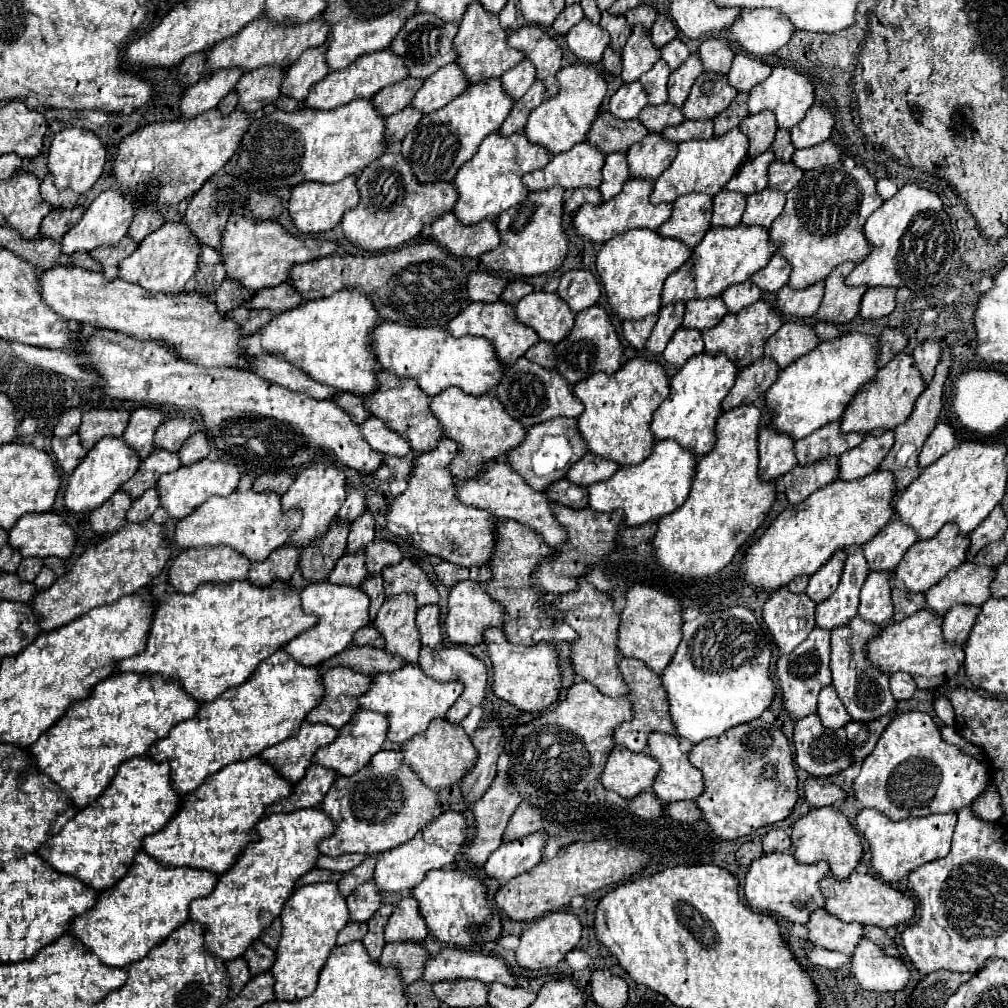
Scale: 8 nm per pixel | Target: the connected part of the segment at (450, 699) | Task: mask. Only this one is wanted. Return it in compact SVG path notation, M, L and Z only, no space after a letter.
M405 665L403 669L393 673L373 675L373 687L365 695L361 695L359 705L363 709L383 713L389 719L387 739L391 743L403 745L411 737L427 731L433 719L445 719L449 707L453 707L461 693L463 693L461 681L435 681L429 679L419 665Z

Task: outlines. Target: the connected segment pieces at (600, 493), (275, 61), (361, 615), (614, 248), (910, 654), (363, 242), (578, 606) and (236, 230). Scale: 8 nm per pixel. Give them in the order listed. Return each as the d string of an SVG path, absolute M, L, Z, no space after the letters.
M657 441L649 459L639 465L621 467L609 481L589 485L589 507L599 513L611 513L615 509L625 511L625 525L635 527L649 521L657 521L663 515L673 513L685 503L691 481L695 475L697 455L675 441Z
M261 15L259 19L253 19L251 23L247 23L237 35L217 43L209 51L207 65L211 71L231 69L231 67L239 67L243 71L253 71L263 65L289 67L301 57L303 51L323 45L327 41L327 33L329 33L329 23L323 17L315 17L309 23L293 23L293 27L277 27L277 23L269 23L269 19L265 19L265 15Z
M313 583L301 591L301 603L307 613L315 613L319 617L319 623L295 637L291 643L287 643L283 649L293 655L301 665L319 667L327 659L339 655L347 647L353 645L353 633L361 627L367 627L371 623L369 619L369 597L355 587L345 585L333 585L333 583Z
M631 229L607 241L597 255L597 273L607 291L607 299L615 315L625 319L641 319L651 313L659 313L663 307L661 291L669 273L675 273L693 255L693 249L685 247L679 239L661 237L651 229Z
M921 609L911 617L903 619L901 623L885 625L881 633L873 641L869 641L871 663L889 675L897 671L909 673L921 689L943 685L947 679L951 679L959 671L959 667L963 665L965 653L963 653L963 645L945 643L941 635L941 623L943 623L943 617L939 617L935 611Z
M385 153L365 167L359 173L357 187L361 191L361 203L343 215L341 227L351 243L367 251L395 249L411 241L421 233L423 225L453 211L457 203L457 189L453 189L453 183L419 183L409 163L393 153Z
M585 579L581 581L579 589L573 593L565 593L555 601L555 607L561 609L565 613L565 621L581 635L575 643L571 643L571 659L573 659L573 667L577 671L579 677L583 677L585 681L593 683L599 687L599 691L607 697L625 697L629 695L629 685L625 681L621 681L621 671L617 669L619 663L619 649L617 649L617 631L619 631L619 613L613 609L613 599L607 593L597 591L591 583L587 583Z
M231 217L223 233L221 259L227 267L229 279L239 281L243 287L249 287L253 291L259 291L265 287L289 283L291 281L289 273L293 265L333 255L337 253L337 249L339 245L333 241L319 241L315 237L297 237L285 231L277 221L253 223L245 217Z

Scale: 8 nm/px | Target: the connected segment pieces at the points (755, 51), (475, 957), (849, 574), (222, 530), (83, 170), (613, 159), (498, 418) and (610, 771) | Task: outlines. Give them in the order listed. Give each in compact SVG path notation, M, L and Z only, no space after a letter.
M747 9L729 27L729 37L749 55L761 57L777 53L781 47L785 47L795 31L797 29L793 29L793 23L789 23L781 11Z
M443 949L439 955L429 957L425 965L423 979L429 983L437 983L441 979L479 979L483 983L503 983L509 987L517 987L517 981L505 961L501 957L491 957L491 955L481 955L481 953L471 953L463 949Z
M853 549L847 553L845 569L841 575L841 583L837 591L817 605L817 625L823 629L835 629L847 625L859 607L859 591L863 587L865 577L869 575L869 565L861 549Z
M235 491L229 497L209 497L201 507L197 507L189 517L181 519L175 529L175 543L181 549L209 547L209 545L229 545L243 553L251 561L265 561L271 551L289 543L295 527L301 525L301 511L281 509L281 497L273 491Z
M67 127L61 133L55 135L51 149L49 149L49 171L55 177L55 187L57 189L73 189L77 195L89 191L95 181L101 177L103 167L105 167L105 147L101 143L101 139L87 129L79 129L79 127Z
M609 153L605 167L603 167L603 183L599 191L603 193L603 199L609 201L617 197L623 189L623 183L631 179L629 169L627 169L627 155L625 153Z
M449 387L447 391L431 399L431 411L443 423L447 437L463 447L463 451L453 459L449 467L459 481L477 477L483 471L485 463L507 455L507 451L519 447L519 443L525 439L525 427L517 419L513 419L505 411L505 407L501 407L501 401L495 395L473 397L459 391L457 387Z
M615 745L601 775L601 783L623 799L633 799L653 787L657 773L659 763L649 753L633 753L623 745Z

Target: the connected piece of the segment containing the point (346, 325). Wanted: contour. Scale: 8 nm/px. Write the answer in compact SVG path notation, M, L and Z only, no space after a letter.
M339 291L327 299L307 301L297 309L275 315L273 321L265 325L259 333L263 335L261 345L267 353L283 357L285 361L313 375L315 381L323 385L331 385L339 391L367 395L369 391L377 389L379 367L377 367L377 359L373 353L373 345L371 345L371 331L377 327L377 323L381 323L381 319L377 315L377 309L373 307L373 301L367 295L363 295L361 291Z

